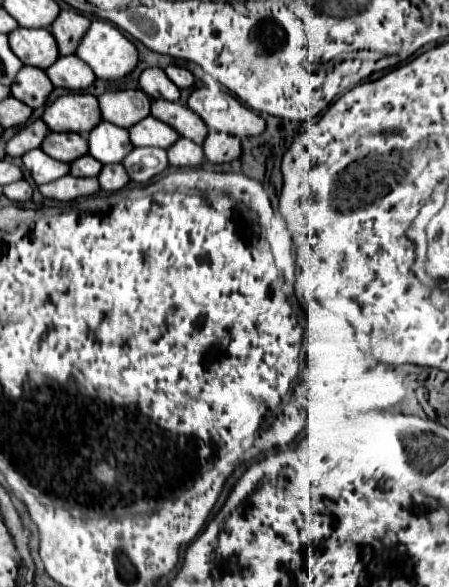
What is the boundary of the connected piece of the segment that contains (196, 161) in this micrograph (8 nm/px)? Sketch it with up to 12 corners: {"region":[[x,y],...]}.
{"region":[[187,138],[169,150],[169,164],[195,168],[205,162],[203,148]]}

